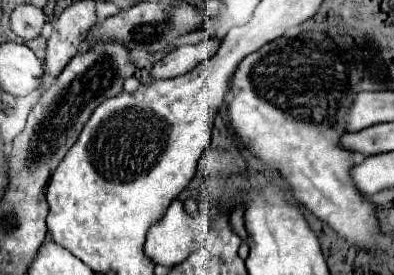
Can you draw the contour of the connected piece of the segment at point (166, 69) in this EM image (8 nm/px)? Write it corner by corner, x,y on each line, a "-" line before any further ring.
205,39
197,45
183,45
175,51
167,53
161,61
157,61
151,69
153,79
173,79
189,73
207,57
211,57
219,49
219,39

